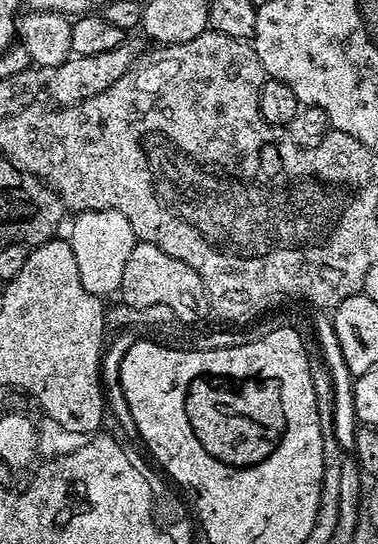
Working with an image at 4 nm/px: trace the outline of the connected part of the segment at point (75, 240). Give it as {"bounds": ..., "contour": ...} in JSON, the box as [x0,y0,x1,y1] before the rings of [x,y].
{"bounds":[68,209,136,299],"contour":[[[90,209],[73,219],[74,226],[70,229],[68,240],[72,255],[76,255],[76,268],[80,270],[84,291],[103,299],[109,298],[109,293],[117,294],[122,288],[128,255],[132,255],[136,244],[132,223],[128,223],[128,219],[114,209]]]}

